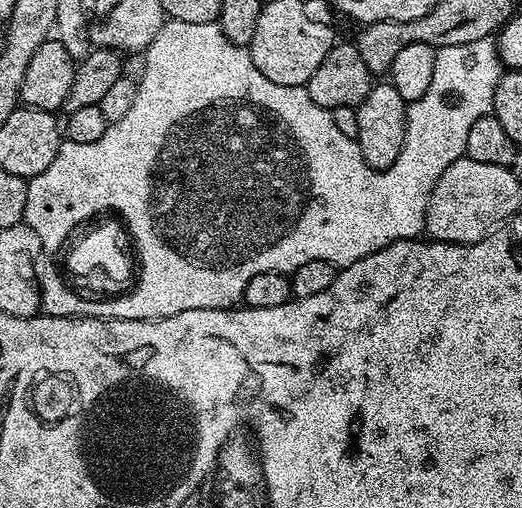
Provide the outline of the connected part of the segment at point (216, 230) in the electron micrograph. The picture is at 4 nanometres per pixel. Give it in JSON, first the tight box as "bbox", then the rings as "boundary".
{"bbox":[23,19,506,320],"boundary":[[[165,19],[162,30],[158,30],[158,38],[154,38],[154,42],[143,53],[142,59],[144,73],[138,76],[134,106],[130,106],[129,112],[118,122],[109,124],[106,134],[102,134],[98,142],[83,144],[65,139],[58,154],[54,154],[54,162],[50,162],[50,166],[46,166],[42,174],[28,180],[23,223],[27,224],[30,230],[34,230],[34,234],[38,234],[41,253],[59,253],[67,242],[67,236],[82,222],[82,218],[89,217],[93,209],[112,206],[124,208],[128,220],[132,220],[132,228],[136,228],[140,252],[144,252],[144,284],[140,284],[140,292],[136,292],[136,296],[128,296],[128,300],[116,300],[116,304],[92,304],[79,301],[77,294],[57,278],[44,278],[40,280],[40,306],[43,315],[58,318],[97,316],[103,320],[161,320],[167,316],[182,314],[182,310],[232,308],[241,303],[246,282],[250,282],[254,274],[290,274],[298,270],[298,266],[315,260],[330,262],[336,265],[337,269],[342,269],[358,262],[358,258],[366,258],[366,254],[374,254],[394,242],[417,239],[424,232],[428,203],[438,178],[442,178],[442,170],[446,170],[450,162],[465,155],[466,137],[470,134],[470,126],[474,126],[474,122],[478,122],[480,116],[491,113],[494,106],[494,90],[498,90],[500,77],[506,71],[500,63],[497,41],[492,38],[436,49],[434,78],[430,81],[430,90],[426,90],[421,100],[414,100],[408,104],[406,138],[398,158],[388,168],[372,168],[364,161],[359,144],[346,138],[346,134],[342,134],[342,130],[334,126],[331,111],[318,106],[318,102],[310,98],[307,87],[278,86],[278,82],[270,82],[270,78],[266,78],[262,70],[254,66],[251,51],[230,42],[219,23],[195,24]]]}

